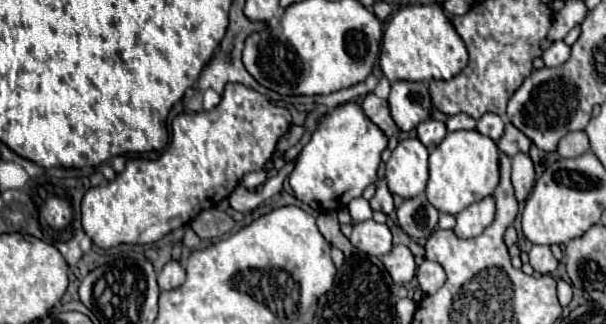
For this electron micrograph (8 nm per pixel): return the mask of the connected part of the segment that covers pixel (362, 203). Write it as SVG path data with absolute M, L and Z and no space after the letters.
M358 197L354 201L348 203L348 209L350 209L350 215L354 219L354 223L360 223L360 221L366 221L372 217L372 209L370 209L370 203L364 199L364 197Z

